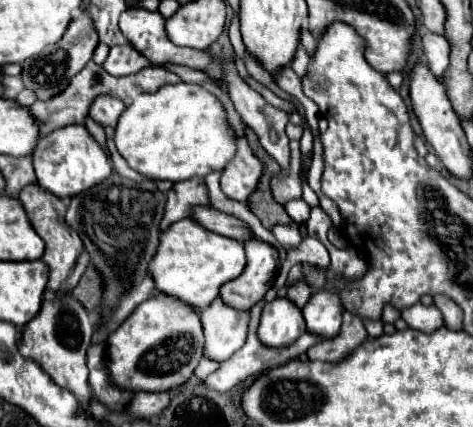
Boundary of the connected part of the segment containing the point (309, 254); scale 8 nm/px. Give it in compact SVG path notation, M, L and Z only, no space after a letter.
M308 236L306 240L302 240L298 244L298 248L290 248L290 252L286 252L286 260L284 260L284 264L282 264L271 287L282 288L287 280L289 271L296 264L310 264L310 266L326 268L330 264L330 256L328 256L326 248L318 240L312 240L312 236Z

